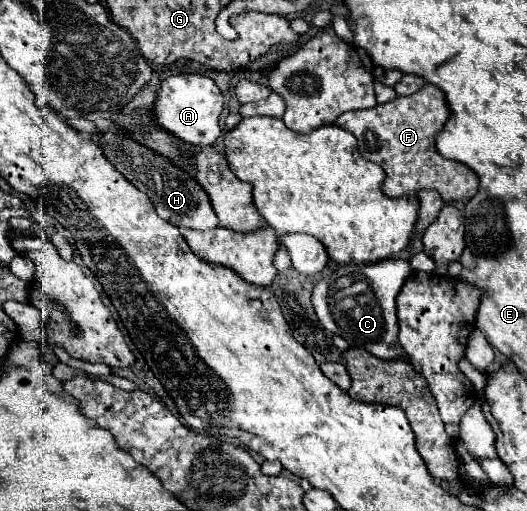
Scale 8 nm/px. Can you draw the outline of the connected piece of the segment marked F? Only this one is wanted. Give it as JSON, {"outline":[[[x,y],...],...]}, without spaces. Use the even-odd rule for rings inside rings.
{"outline":[[[425,85],[413,95],[395,97],[383,105],[375,105],[363,111],[349,111],[337,117],[337,125],[357,139],[357,149],[363,159],[373,161],[383,167],[385,181],[381,191],[387,197],[415,195],[421,189],[433,189],[441,195],[445,203],[467,203],[479,189],[479,177],[467,169],[463,163],[449,163],[437,155],[435,151],[435,135],[443,129],[449,117],[445,93],[439,87]],[[455,169],[455,171],[443,171]]]}

